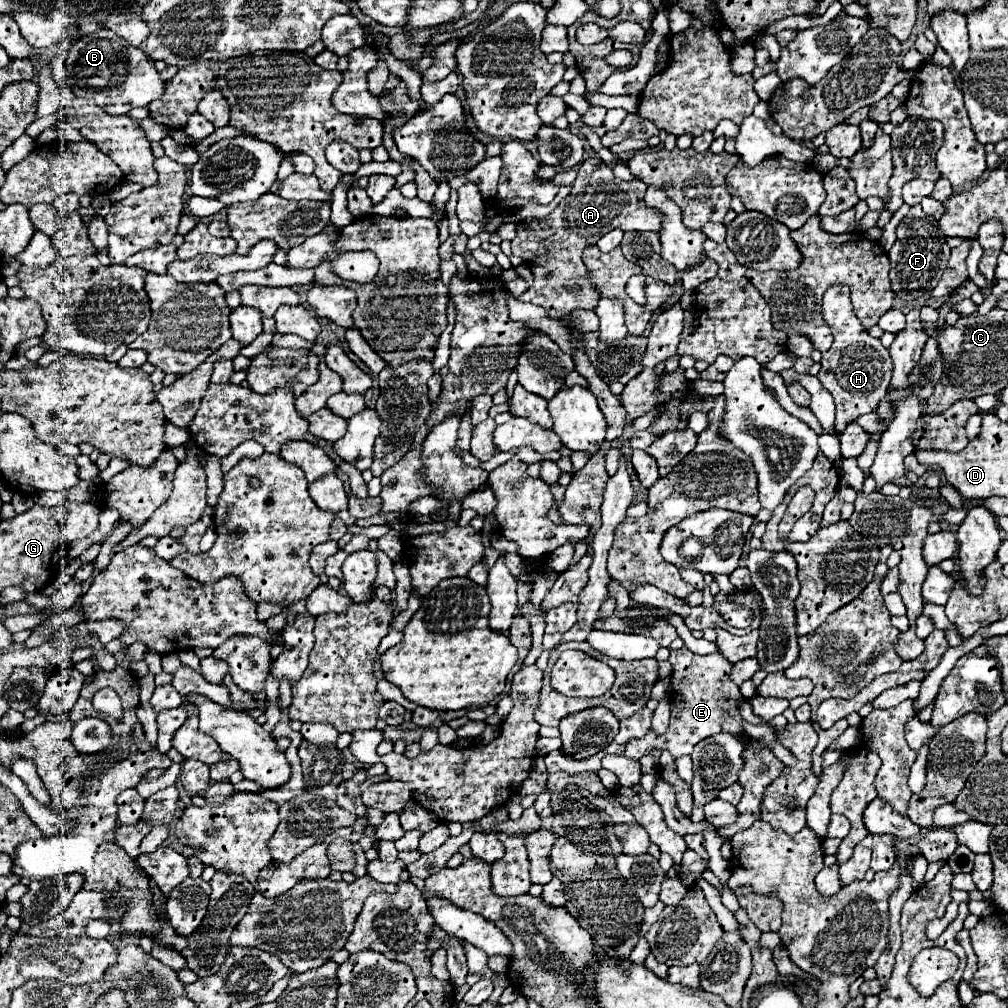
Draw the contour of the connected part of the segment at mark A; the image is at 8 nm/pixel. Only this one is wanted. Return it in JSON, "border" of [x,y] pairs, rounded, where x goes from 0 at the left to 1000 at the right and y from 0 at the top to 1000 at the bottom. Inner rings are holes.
{"border":[[[595,157],[579,159],[573,165],[573,177],[567,183],[567,190],[556,200],[556,204],[546,214],[528,220],[522,228],[514,224],[514,232],[508,238],[508,252],[518,254],[530,272],[528,284],[516,294],[516,298],[538,304],[546,315],[560,317],[563,323],[567,323],[563,319],[563,312],[567,308],[589,308],[593,302],[593,292],[585,284],[585,278],[581,278],[577,248],[585,242],[591,242],[593,236],[607,226],[653,230],[657,226],[659,214],[657,210],[639,202],[641,187],[643,185],[633,177],[625,181],[611,177]],[[544,244],[546,250],[542,250]]]}

